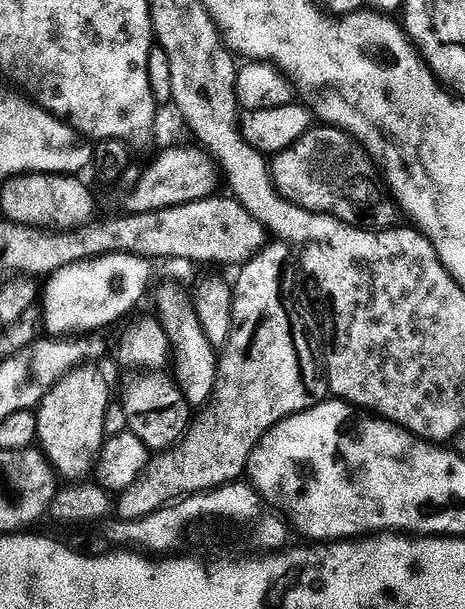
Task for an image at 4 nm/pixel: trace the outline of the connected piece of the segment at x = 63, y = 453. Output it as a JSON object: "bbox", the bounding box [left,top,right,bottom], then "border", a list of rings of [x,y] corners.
{"bbox":[38,367,108,483],"border":[[[92,367],[75,368],[45,395],[38,406],[38,445],[48,462],[68,483],[84,483],[102,461],[108,429],[108,381]]]}

